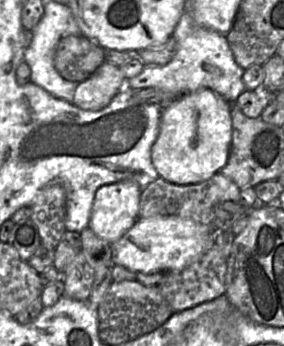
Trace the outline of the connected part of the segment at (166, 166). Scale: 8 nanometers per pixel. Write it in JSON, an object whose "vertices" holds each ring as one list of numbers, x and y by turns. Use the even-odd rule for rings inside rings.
{"vertices":[[211,89,185,94,162,110,159,134,151,159,160,178,178,185,202,182,221,171,232,141,231,106]]}

